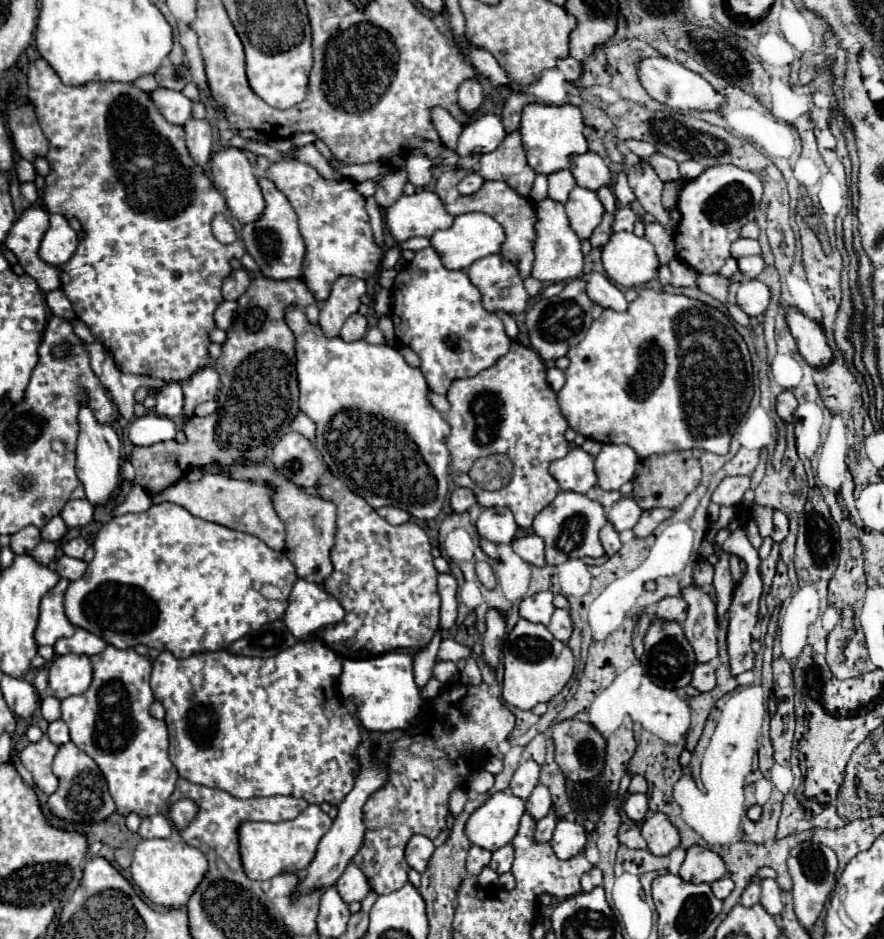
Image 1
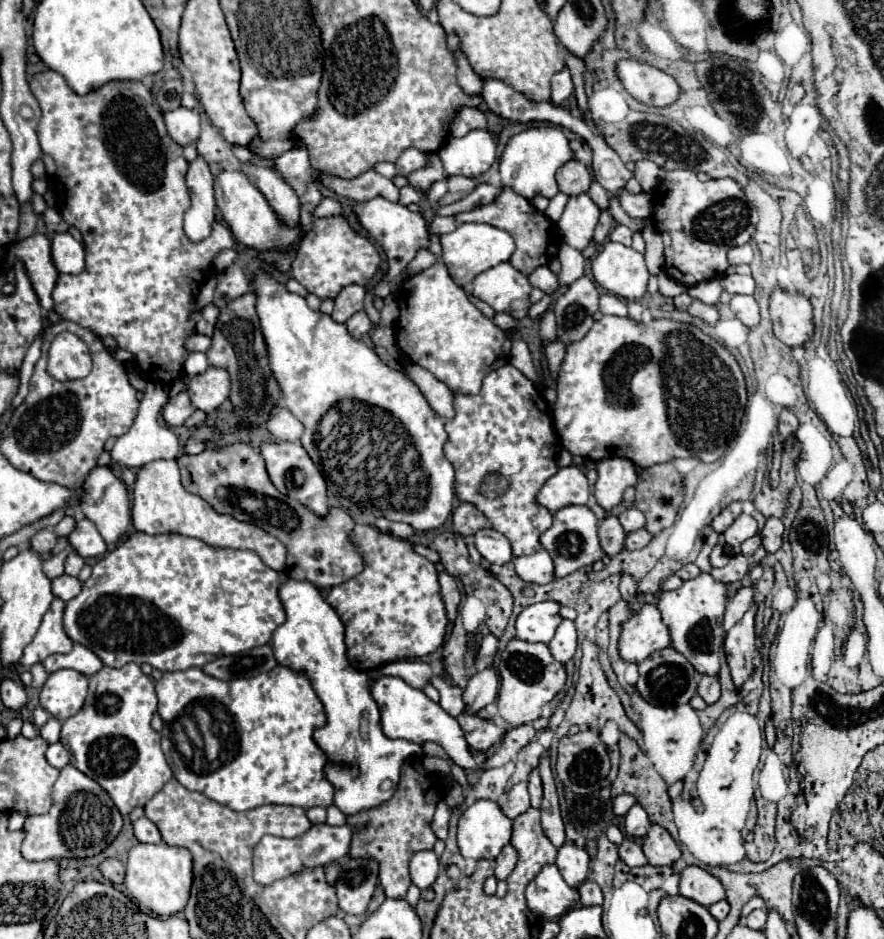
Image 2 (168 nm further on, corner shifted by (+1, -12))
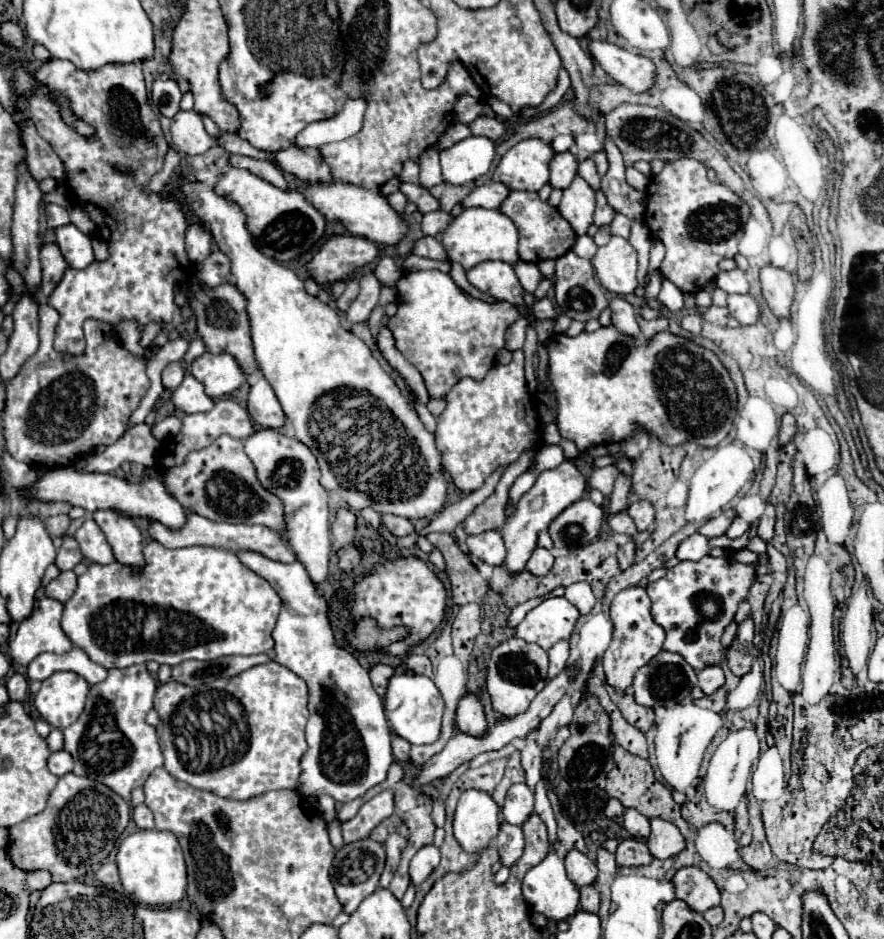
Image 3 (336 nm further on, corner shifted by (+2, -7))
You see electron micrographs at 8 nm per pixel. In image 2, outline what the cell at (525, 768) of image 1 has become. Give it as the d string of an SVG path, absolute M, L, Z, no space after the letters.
M518 783L514 785L508 793L506 793L506 801L502 803L502 811L514 819L518 817L520 813L528 811L530 809L530 795L528 795L528 783Z

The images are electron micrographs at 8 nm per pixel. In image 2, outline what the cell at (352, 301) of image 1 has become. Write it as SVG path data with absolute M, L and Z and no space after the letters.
M348 285L344 287L338 297L334 299L334 311L332 311L332 319L336 323L346 323L354 313L358 313L364 305L364 287L362 285Z

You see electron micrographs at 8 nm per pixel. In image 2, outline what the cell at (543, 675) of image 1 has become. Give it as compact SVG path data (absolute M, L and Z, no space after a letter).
M510 639L500 655L500 693L498 715L510 725L532 723L542 715L542 707L550 703L566 685L566 669L558 663L544 643L528 643L522 639Z

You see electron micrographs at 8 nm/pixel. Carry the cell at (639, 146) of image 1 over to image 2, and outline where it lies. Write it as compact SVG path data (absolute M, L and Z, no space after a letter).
M636 161L636 171L634 171L634 177L638 179L638 183L642 185L642 189L646 193L654 193L654 189L658 187L660 183L660 167L652 161Z

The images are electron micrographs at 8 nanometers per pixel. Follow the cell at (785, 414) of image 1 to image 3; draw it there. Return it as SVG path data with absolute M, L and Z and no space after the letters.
M785 414L783 416L783 422L781 422L781 430L779 430L779 444L785 446L787 442L791 442L793 436L795 436L795 432L797 432L795 418L791 414Z

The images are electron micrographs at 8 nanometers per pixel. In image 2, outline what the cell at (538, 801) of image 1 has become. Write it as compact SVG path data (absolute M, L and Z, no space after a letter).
M532 771L530 773L528 791L530 791L530 797L532 797L532 807L534 809L540 809L540 803L542 803L542 781L540 781L538 771Z

